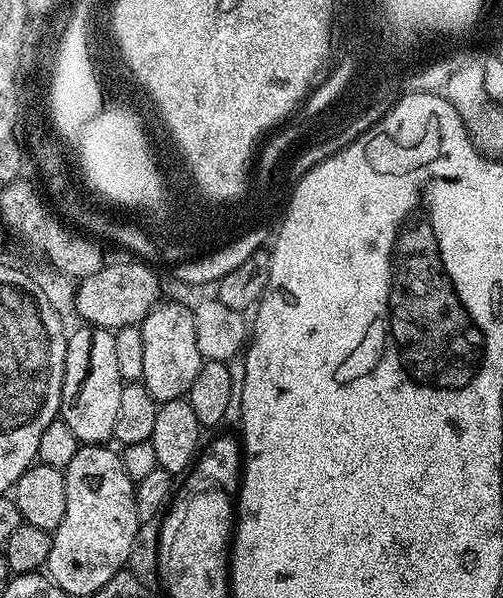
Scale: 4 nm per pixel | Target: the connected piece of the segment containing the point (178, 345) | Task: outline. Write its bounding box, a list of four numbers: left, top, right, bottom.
[140,300,203,401]

